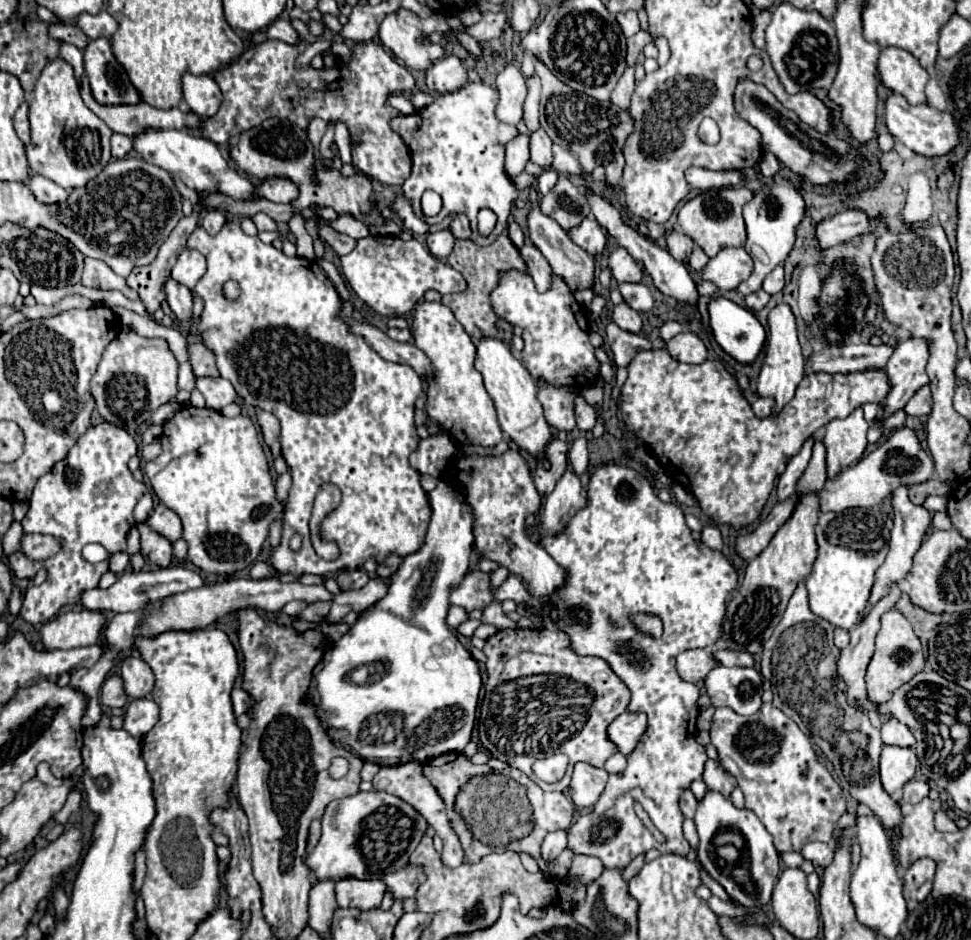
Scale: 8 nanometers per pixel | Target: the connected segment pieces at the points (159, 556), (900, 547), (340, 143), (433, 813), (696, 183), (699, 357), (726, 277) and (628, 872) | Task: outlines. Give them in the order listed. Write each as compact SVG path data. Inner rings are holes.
M137 523L137 529L143 539L143 555L147 555L159 567L169 567L173 561L173 543L153 531L147 523Z
M899 487L895 489L893 497L891 497L891 507L893 507L893 521L895 521L895 527L891 529L891 545L889 545L889 555L885 559L885 563L879 567L879 573L875 575L875 585L871 589L871 597L869 597L869 603L867 603L867 609L883 599L889 591L889 585L893 581L901 581L905 579L907 571L911 569L911 559L913 555L917 553L921 541L923 541L923 535L927 533L927 527L931 523L931 513L923 507L923 505L913 505L907 497L907 487Z
M343 122L335 124L334 140L339 151L342 163L352 163L352 153L349 141L349 132Z
M409 761L409 763L403 763L403 765L389 765L389 767L381 767L379 773L373 777L373 787L379 789L379 791L387 791L387 793L393 793L397 797L401 797L403 801L407 801L409 805L413 805L415 809L419 809L419 813L423 813L423 817L427 819L427 823L431 827L435 827L437 835L443 839L443 863L447 867L459 867L463 863L463 847L459 843L459 837L457 833L453 831L451 827L451 819L447 817L447 811L445 811L445 801L441 799L439 791L431 785L431 781L425 777L423 773L423 763L419 761Z
M689 167L685 171L687 183L693 189L709 191L709 189L721 189L721 187L735 187L743 183L745 175L741 171L711 171L703 167Z
M679 333L665 347L681 363L703 363L707 359L707 349L695 333Z
M727 247L705 265L703 279L715 283L719 289L733 291L751 273L753 261L749 253L743 247Z
M637 855L627 867L625 867L625 871L623 871L623 877L625 877L625 881L629 881L633 875L637 875L639 871L641 871L641 867L645 865L645 855Z

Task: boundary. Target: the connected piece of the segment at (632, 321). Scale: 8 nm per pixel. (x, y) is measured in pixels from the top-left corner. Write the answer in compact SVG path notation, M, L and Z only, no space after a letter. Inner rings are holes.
M625 301L619 303L619 305L615 305L611 319L613 319L621 329L631 331L631 333L639 333L639 331L641 331L641 325L643 325L641 315L639 315L637 311L633 311Z

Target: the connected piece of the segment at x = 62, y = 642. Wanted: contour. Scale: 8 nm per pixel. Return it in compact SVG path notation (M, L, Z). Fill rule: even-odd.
M71 609L59 613L53 621L43 625L41 639L45 649L73 649L95 645L107 625L107 617L101 611Z

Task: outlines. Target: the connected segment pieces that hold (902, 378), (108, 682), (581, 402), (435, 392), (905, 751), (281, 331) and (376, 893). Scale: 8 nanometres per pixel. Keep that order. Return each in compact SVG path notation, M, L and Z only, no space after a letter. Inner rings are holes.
M909 337L899 341L889 363L887 375L891 381L891 393L885 403L879 405L877 417L887 417L905 407L905 403L913 397L913 393L929 383L925 373L925 365L929 359L929 339Z
M109 675L101 687L101 703L107 707L123 707L127 703L127 695L123 691L123 677Z
M581 395L575 399L575 417L577 417L577 427L581 431L591 431L597 419L595 409Z
M419 301L413 315L413 343L431 359L433 379L427 383L427 415L435 419L441 429L457 443L473 443L493 447L501 441L501 427L493 399L485 391L483 379L473 367L477 347L455 319L453 311L443 303Z
M885 745L881 751L881 783L887 793L897 793L901 787L913 779L917 771L919 759L915 755L915 747L897 747L897 745Z
M229 219L215 237L207 235L203 227L197 227L191 233L187 245L191 249L199 249L199 253L203 253L207 259L207 273L199 279L193 291L201 295L204 301L199 335L203 343L217 355L221 377L233 383L235 391L247 405L275 413L275 417L281 421L281 449L293 477L293 485L289 489L285 507L281 543L271 553L273 567L279 573L311 573L323 577L341 569L357 569L369 557L375 557L379 563L383 563L389 553L397 553L401 557L415 553L419 545L423 545L431 517L427 493L419 485L419 473L407 461L409 453L419 443L413 423L415 399L423 393L423 381L419 375L409 365L381 359L363 341L363 337L351 335L345 323L337 321L341 303L339 293L325 277L317 261L287 257L273 245L263 243L257 235L245 235L239 221L235 219ZM227 279L235 279L241 285L241 297L237 301L229 301L221 293L221 285ZM251 337L255 339L253 351L237 351L247 347ZM323 483L335 483L343 493L339 507L321 521L319 529L323 539L339 547L341 553L335 561L317 557L309 541L311 507L315 493ZM341 505L343 513L347 513L347 525L341 525ZM295 533L303 537L299 551L289 547L289 541Z
M345 877L337 881L335 893L339 907L357 907L357 909L373 909L381 905L381 899L387 891L387 885L381 879L355 879Z

